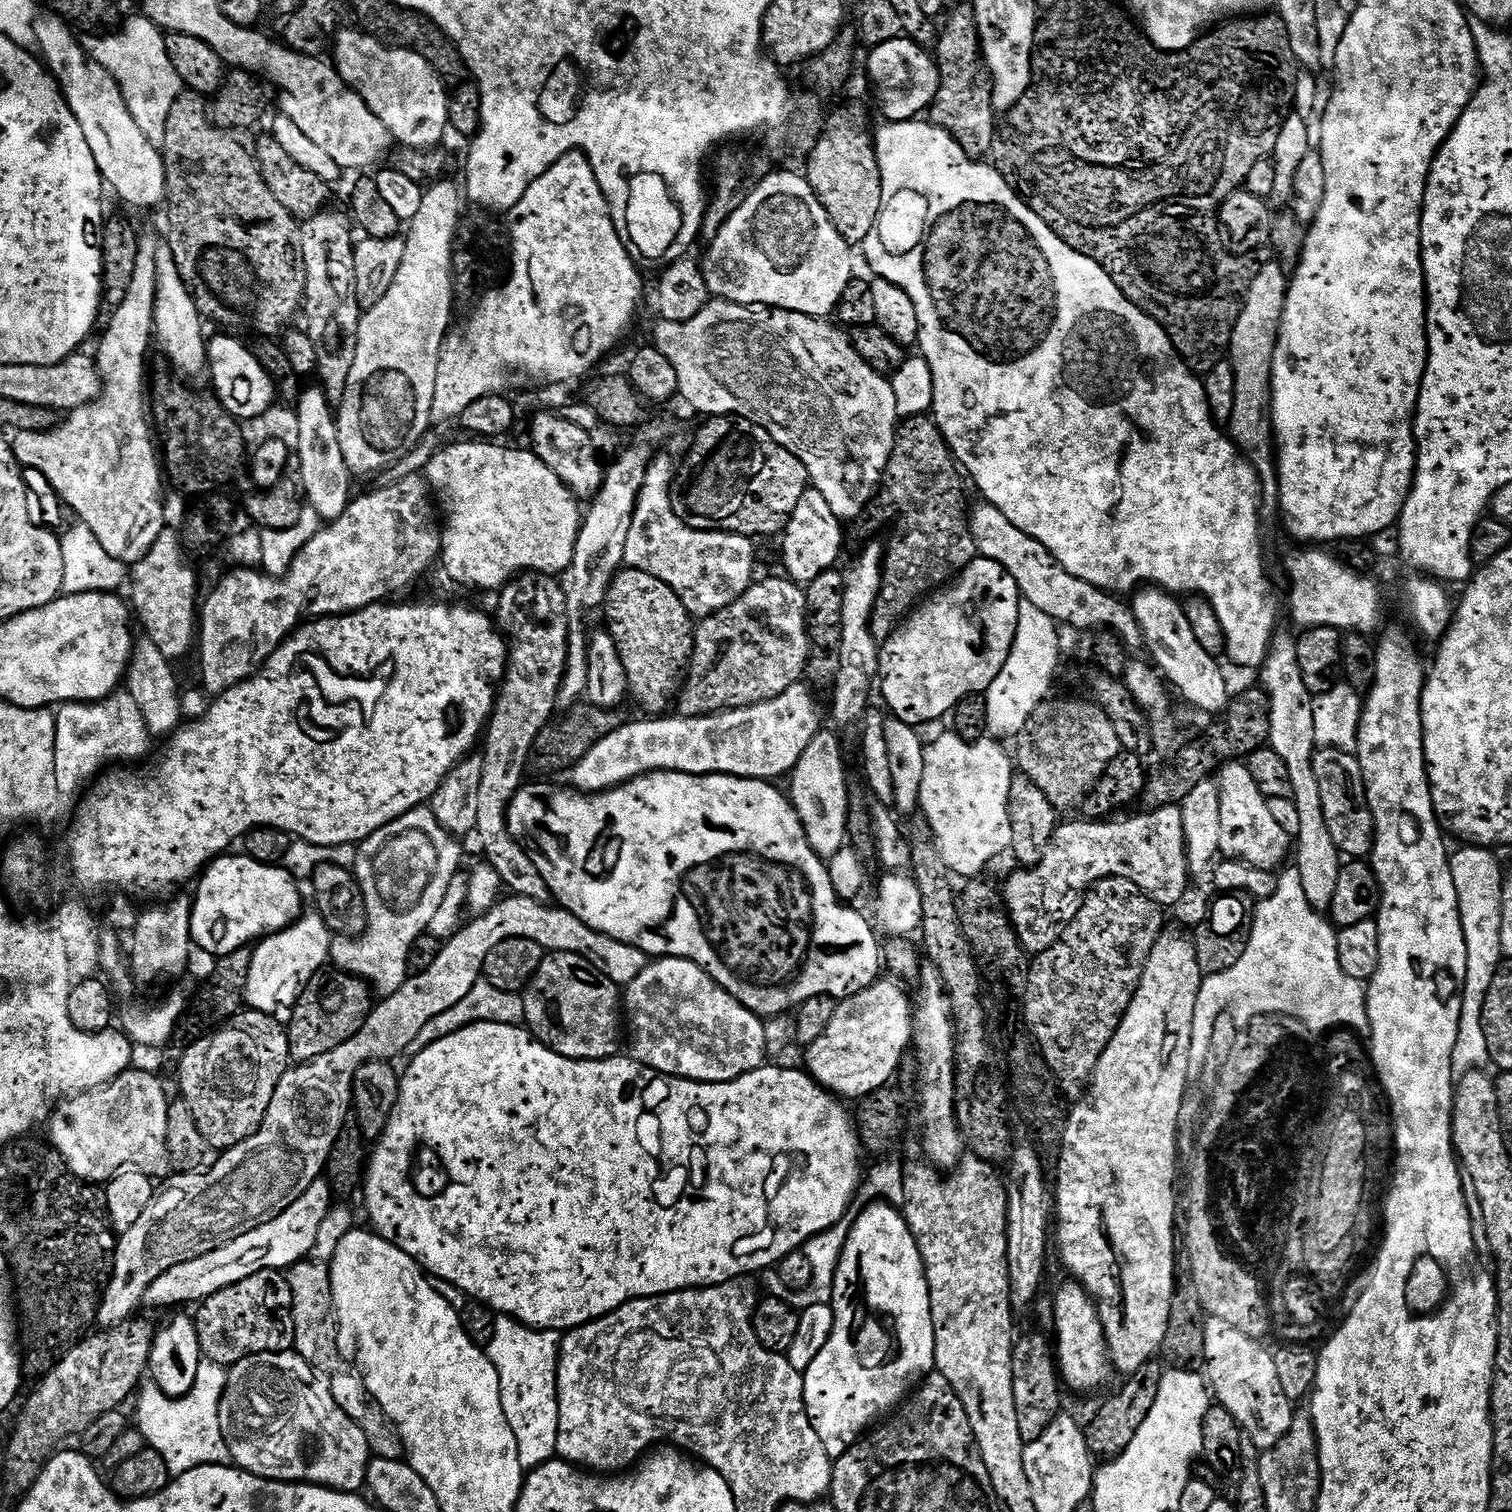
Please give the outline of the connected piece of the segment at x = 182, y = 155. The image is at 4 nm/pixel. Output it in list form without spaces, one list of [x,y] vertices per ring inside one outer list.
[[[191,90],[181,91],[180,97],[176,99],[174,110],[170,110],[170,119],[166,122],[166,142],[162,146],[164,158],[164,169],[168,178],[168,194],[166,197],[166,209],[168,208],[168,240],[166,247],[174,254],[174,262],[178,266],[178,274],[182,274],[182,282],[192,292],[192,297],[196,299],[196,305],[201,317],[209,321],[217,320],[220,324],[225,324],[225,329],[245,328],[248,332],[257,332],[260,338],[276,338],[285,331],[292,319],[301,311],[304,303],[304,290],[307,286],[307,274],[304,269],[303,258],[300,253],[300,229],[301,225],[292,216],[289,210],[274,198],[270,192],[270,187],[263,180],[260,168],[255,155],[248,152],[235,140],[237,138],[231,131],[218,129],[212,123],[210,115],[209,101],[200,92]]]

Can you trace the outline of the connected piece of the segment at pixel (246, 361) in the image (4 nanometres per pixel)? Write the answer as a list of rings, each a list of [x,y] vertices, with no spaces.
[[[224,334],[228,336],[216,336],[207,341],[207,355],[206,362],[212,367],[212,384],[214,389],[214,395],[217,400],[220,401],[220,405],[223,406],[231,416],[235,416],[237,420],[243,422],[258,418],[259,415],[267,412],[268,408],[277,403],[278,400],[278,385],[272,378],[271,372],[264,367],[261,360],[256,357],[255,351],[251,347],[247,348],[240,340],[235,340],[235,335]]]

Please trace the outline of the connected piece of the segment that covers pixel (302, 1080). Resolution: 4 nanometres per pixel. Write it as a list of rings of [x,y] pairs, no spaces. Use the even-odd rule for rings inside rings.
[[[505,895],[495,907],[474,919],[470,924],[465,923],[450,939],[443,941],[438,958],[434,958],[429,968],[409,975],[398,991],[383,997],[373,1007],[362,1030],[358,1030],[350,1042],[342,1042],[342,1046],[338,1046],[338,1050],[330,1050],[330,1054],[322,1054],[289,1067],[278,1082],[278,1090],[274,1090],[274,1098],[270,1098],[270,1110],[266,1110],[262,1126],[250,1138],[246,1138],[246,1142],[223,1149],[210,1171],[172,1174],[161,1183],[165,1183],[161,1188],[159,1185],[155,1189],[150,1206],[142,1210],[142,1218],[119,1233],[112,1277],[100,1299],[100,1309],[96,1315],[96,1324],[101,1329],[107,1330],[115,1324],[125,1324],[133,1319],[139,1313],[136,1311],[142,1308],[144,1295],[146,1290],[150,1290],[154,1278],[166,1274],[170,1266],[182,1266],[182,1262],[202,1258],[202,1254],[210,1254],[218,1250],[218,1246],[226,1246],[226,1242],[234,1242],[234,1238],[242,1238],[242,1234],[250,1234],[250,1230],[258,1230],[258,1226],[266,1226],[266,1222],[290,1210],[290,1206],[294,1206],[294,1202],[298,1202],[298,1198],[310,1190],[313,1182],[325,1175],[330,1150],[334,1142],[338,1142],[345,1124],[349,1123],[354,1108],[352,1087],[358,1072],[375,1060],[395,1061],[395,1056],[411,1049],[414,1038],[422,1034],[422,1026],[438,1018],[438,1014],[446,1014],[446,1010],[458,1006],[458,1002],[462,1002],[462,998],[466,998],[466,994],[470,994],[470,990],[474,990],[476,983],[481,980],[486,958],[490,950],[498,946],[498,942],[506,942],[510,938],[530,938],[530,942],[538,942],[538,946],[542,946],[548,954],[569,952],[585,956],[595,968],[606,974],[606,978],[610,978],[610,982],[621,986],[634,982],[634,978],[638,978],[650,963],[650,957],[642,950],[595,932],[565,908],[534,902],[534,898]]]

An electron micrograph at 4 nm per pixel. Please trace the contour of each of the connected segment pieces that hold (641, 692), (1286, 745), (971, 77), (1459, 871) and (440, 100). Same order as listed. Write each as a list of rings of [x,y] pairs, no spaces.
[[[625,566],[610,586],[602,615],[608,619],[606,631],[614,638],[622,666],[626,666],[631,699],[640,703],[641,713],[663,717],[671,709],[668,707],[677,703],[696,646],[694,620],[682,598],[654,574]]]
[[[1277,635],[1272,642],[1272,648],[1268,652],[1268,659],[1264,667],[1259,669],[1259,683],[1265,692],[1272,697],[1272,709],[1270,710],[1270,738],[1268,744],[1286,762],[1286,770],[1290,773],[1290,784],[1294,786],[1292,801],[1298,806],[1298,818],[1302,823],[1298,826],[1298,834],[1294,838],[1294,864],[1300,870],[1302,878],[1302,890],[1306,890],[1306,898],[1310,906],[1324,914],[1329,911],[1334,902],[1334,890],[1338,887],[1338,876],[1342,867],[1342,853],[1336,848],[1334,838],[1330,838],[1330,826],[1326,826],[1326,814],[1322,812],[1322,793],[1318,790],[1318,778],[1314,774],[1314,754],[1318,747],[1314,738],[1314,710],[1316,705],[1310,690],[1306,690],[1306,682],[1302,682],[1302,670],[1298,670],[1298,650],[1296,649],[1296,636]]]
[[[960,2],[943,20],[944,28],[942,24],[934,48],[940,85],[930,109],[930,120],[949,132],[972,160],[980,162],[992,155],[992,144],[998,135],[998,113],[992,105],[992,75],[984,61],[976,11],[971,3]]]
[[[1462,846],[1456,852],[1453,851],[1449,860],[1453,875],[1454,888],[1458,895],[1459,916],[1462,918],[1463,936],[1466,938],[1467,970],[1466,982],[1463,990],[1462,1018],[1459,1019],[1458,1039],[1454,1046],[1454,1055],[1451,1059],[1452,1069],[1457,1075],[1466,1072],[1477,1071],[1487,1067],[1490,1062],[1489,1047],[1486,1045],[1484,1030],[1484,1006],[1486,994],[1489,993],[1490,985],[1494,980],[1494,974],[1503,963],[1504,955],[1501,950],[1501,898],[1504,894],[1505,875],[1502,874],[1502,866],[1491,849],[1479,846]]]
[[[363,30],[356,32],[337,31],[334,36],[336,40],[336,60],[334,67],[336,73],[352,87],[370,106],[370,110],[390,130],[393,141],[397,145],[406,148],[434,148],[441,143],[440,139],[444,136],[444,131],[449,131],[448,123],[448,102],[450,99],[449,89],[444,89],[445,81],[440,73],[435,72],[416,52],[411,52],[405,48],[389,48],[381,40],[375,40]]]

